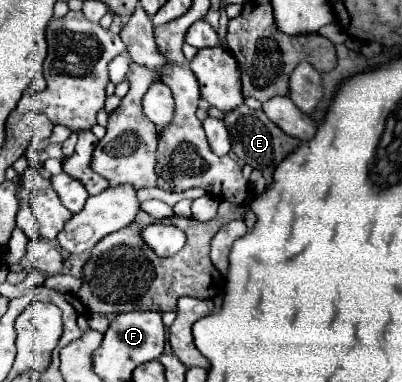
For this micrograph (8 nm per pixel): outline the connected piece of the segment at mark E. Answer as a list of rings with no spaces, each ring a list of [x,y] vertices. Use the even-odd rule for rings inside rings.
[[[238,106],[232,112],[224,114],[224,124],[230,132],[232,140],[232,152],[242,164],[250,164],[252,168],[260,170],[266,178],[266,182],[272,182],[272,172],[274,168],[300,144],[300,140],[286,136],[276,124],[272,124],[262,110],[250,110],[248,106]]]

